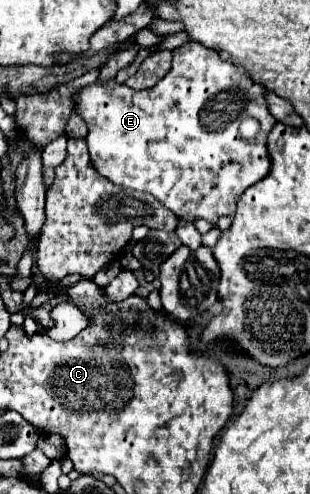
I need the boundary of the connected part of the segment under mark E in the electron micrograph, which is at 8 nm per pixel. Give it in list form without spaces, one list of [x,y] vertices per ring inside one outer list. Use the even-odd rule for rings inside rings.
[[[189,41],[173,51],[171,71],[155,87],[131,91],[115,81],[109,81],[107,85],[93,83],[75,95],[75,111],[87,121],[89,155],[99,175],[115,185],[153,193],[181,221],[205,219],[215,225],[219,217],[235,213],[237,199],[245,187],[255,185],[271,171],[267,135],[273,129],[275,119],[267,109],[265,91],[267,89],[261,87],[261,83],[255,83],[243,67],[223,61],[217,51],[197,41]],[[243,117],[259,121],[261,129],[255,139],[243,139],[239,135]]]

